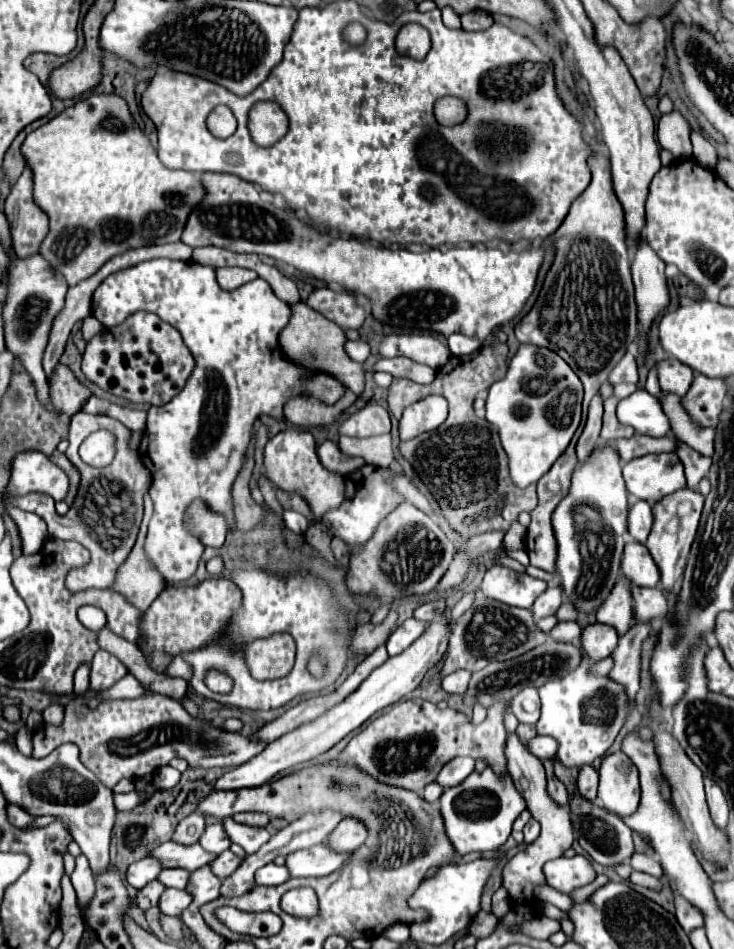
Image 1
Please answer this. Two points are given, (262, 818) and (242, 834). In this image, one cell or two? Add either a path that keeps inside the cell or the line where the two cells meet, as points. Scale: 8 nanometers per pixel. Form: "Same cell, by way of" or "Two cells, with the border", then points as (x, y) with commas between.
Two cells, with the border (232, 818), (236, 823), (241, 823), (242, 825), (249, 825), (250, 827), (259, 828), (265, 827)

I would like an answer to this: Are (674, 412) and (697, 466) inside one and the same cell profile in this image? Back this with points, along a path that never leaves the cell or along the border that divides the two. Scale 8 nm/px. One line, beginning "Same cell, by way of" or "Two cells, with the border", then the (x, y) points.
Two cells, with the border (672, 430), (677, 434), (677, 438), (681, 439), (686, 445), (698, 451), (699, 454), (712, 458)

